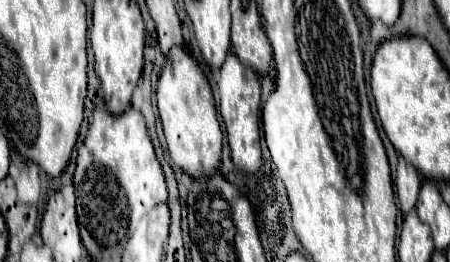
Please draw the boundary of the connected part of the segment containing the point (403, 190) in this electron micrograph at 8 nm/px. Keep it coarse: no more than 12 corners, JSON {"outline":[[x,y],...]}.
{"outline":[[403,158],[395,186],[403,216],[415,208],[421,178]]}

